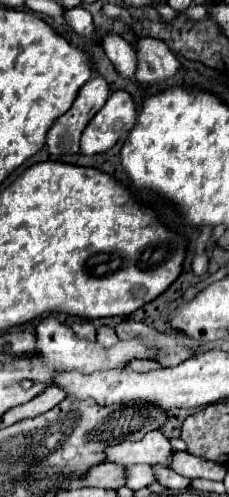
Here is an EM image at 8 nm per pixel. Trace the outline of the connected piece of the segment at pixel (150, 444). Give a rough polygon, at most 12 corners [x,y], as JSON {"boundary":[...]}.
{"boundary":[[161,431],[107,449],[119,465],[171,469],[175,449]]}

